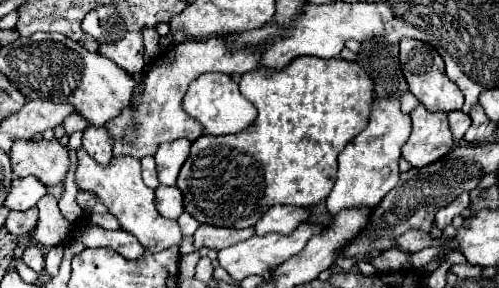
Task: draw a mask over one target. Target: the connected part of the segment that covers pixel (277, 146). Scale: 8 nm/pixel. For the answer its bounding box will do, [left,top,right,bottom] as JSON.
[177,57,375,229]

